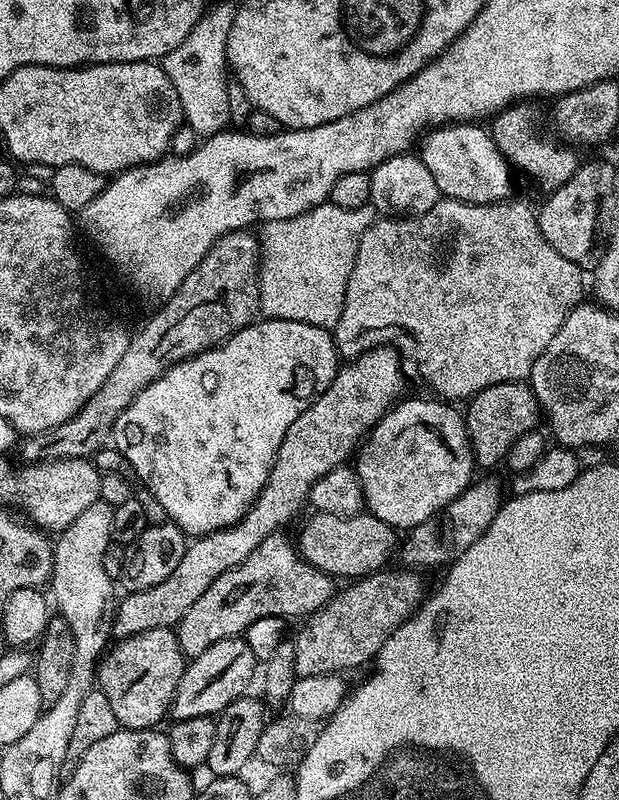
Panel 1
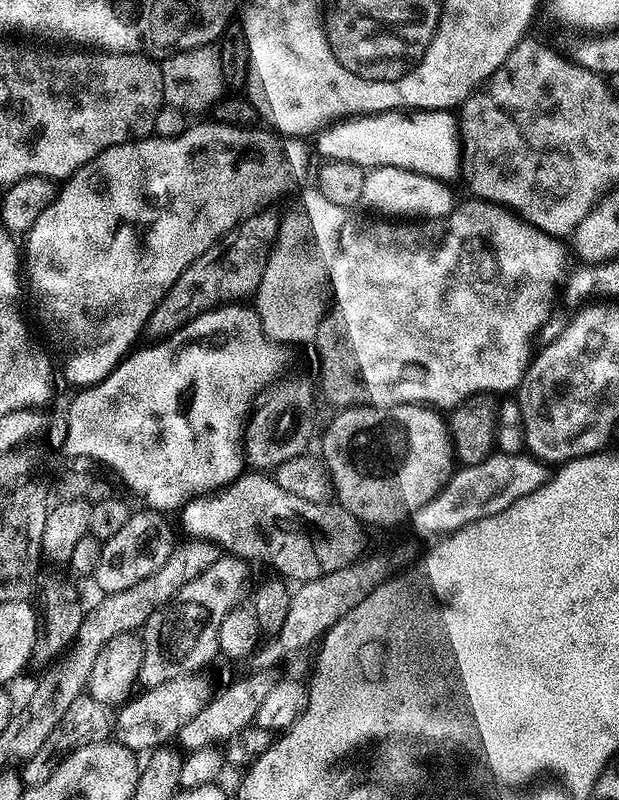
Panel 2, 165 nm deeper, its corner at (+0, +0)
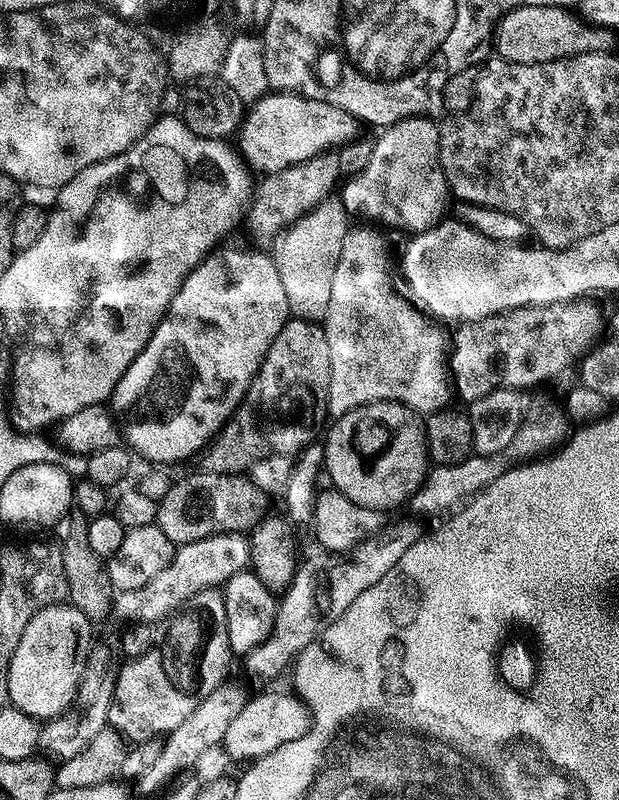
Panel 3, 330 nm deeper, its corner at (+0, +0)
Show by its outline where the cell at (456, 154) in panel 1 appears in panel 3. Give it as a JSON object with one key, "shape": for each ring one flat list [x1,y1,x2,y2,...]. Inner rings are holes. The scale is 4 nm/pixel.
{"shape":[[276,92,264,96,257,104,247,109,244,123,238,129,238,137,240,136,238,151,253,173,267,174,286,170,298,162,306,162,315,156,321,156,324,152,339,150,353,143,361,135,360,128,362,129,361,121,355,120,338,106,330,106,326,102,311,100,305,96]]}

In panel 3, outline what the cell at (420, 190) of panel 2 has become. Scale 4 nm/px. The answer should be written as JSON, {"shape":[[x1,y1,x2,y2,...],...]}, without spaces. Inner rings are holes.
{"shape":[[408,116,399,120,397,124,389,124,384,132,372,144,370,162,366,162,366,170,351,177,342,193,344,209,349,217,361,216,361,221,385,224,388,228,401,228,407,234,425,232,436,227,445,219,444,207,450,201,448,183,444,178,444,171,440,165,440,124,435,119,423,116]]}

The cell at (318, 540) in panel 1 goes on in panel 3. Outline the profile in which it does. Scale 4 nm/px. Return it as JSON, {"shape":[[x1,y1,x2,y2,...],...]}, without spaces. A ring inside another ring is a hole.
{"shape":[[200,470,200,473,194,474,180,482,175,481,171,485,169,492,167,492,166,495,157,503,156,524,159,526,159,529,162,530,163,534,165,534,166,538,169,538,173,544,179,546,181,544,189,544,192,541,201,541,206,537,215,535,237,535,247,533,260,523,262,517,265,515,266,511,264,511,264,507,266,507,267,504,270,504,269,497,265,496,262,490,258,490,258,486,254,486,249,477,242,474,220,475,217,472]]}

